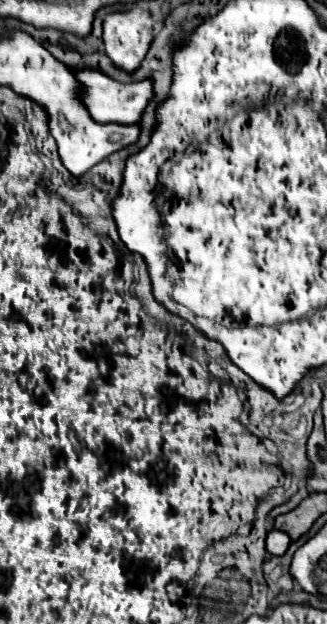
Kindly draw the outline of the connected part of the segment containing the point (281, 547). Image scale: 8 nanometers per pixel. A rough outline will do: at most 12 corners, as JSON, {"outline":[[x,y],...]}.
{"outline":[[268,532],[266,550],[276,556],[284,554],[290,536],[278,532]]}

